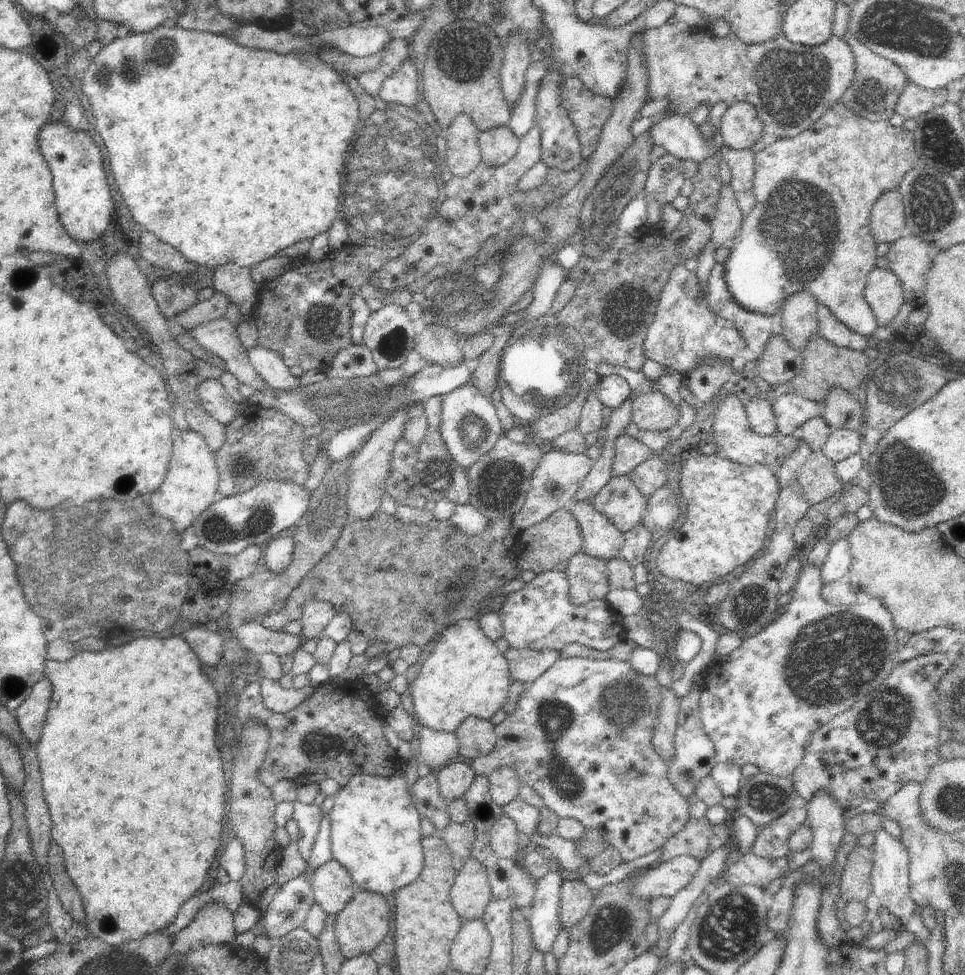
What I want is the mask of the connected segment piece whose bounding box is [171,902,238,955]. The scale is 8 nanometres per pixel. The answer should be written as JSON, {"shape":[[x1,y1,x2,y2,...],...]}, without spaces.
{"shape":[[216,902,202,908,194,920,176,935,171,954,181,955,213,945,234,945,237,938,233,914,222,903]]}

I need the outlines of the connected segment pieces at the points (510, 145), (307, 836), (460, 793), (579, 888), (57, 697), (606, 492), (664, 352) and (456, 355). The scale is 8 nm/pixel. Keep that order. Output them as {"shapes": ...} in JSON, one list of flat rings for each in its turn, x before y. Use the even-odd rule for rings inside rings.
{"shapes":[[[499,126,479,133,478,144,482,162,499,167,516,154,519,138,508,126]],[[298,800,294,802,294,814,292,817,296,820,297,826,302,832,302,837,298,840,297,847,300,855,306,861,310,858,310,851,319,832,320,821,323,816,320,806,302,804]],[[451,763,436,772,440,794,446,802,460,799,468,792,477,774,466,763]],[[581,880,562,883,560,895,559,921,561,928,571,932,590,910,593,896,588,886]],[[182,634,166,639,141,637,114,650,80,650,66,662,47,660,45,670,53,684,53,695,43,724,43,733,36,746,36,757,41,770,43,795,51,818,51,840,62,848,65,869,81,894,86,929,91,936,116,946,142,940,150,933,160,933,172,924,182,905,198,894,208,874,215,869,217,862,214,856,220,848,221,832,227,820,229,779,222,772,222,758,214,740,216,709,221,708,216,683,208,681,202,672,198,655]],[[615,476,595,496,592,505,620,532,627,533,643,519,647,498,627,476]],[[684,264,676,265,669,274,652,324,648,327,644,345,645,357,656,360,664,368,680,372,682,376,688,376,700,364,702,356,704,359,719,358,730,363,744,346,744,337,732,321,710,312,707,297,701,295,696,270,690,270]],[[429,321,424,330,415,336,414,349,429,364,454,368,464,360,460,345,453,329]]]}

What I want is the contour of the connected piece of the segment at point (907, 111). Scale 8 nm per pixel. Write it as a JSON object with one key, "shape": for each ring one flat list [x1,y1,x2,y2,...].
{"shape":[[908,82,905,91,896,101,895,112,900,114,904,121,911,118,917,120,920,115,948,102,947,92,946,88,928,90,916,83]]}

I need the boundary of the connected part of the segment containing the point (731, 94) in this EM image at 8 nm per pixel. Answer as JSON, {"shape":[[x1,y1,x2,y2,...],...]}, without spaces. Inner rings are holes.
{"shape":[[679,21,678,23,669,24,664,23,661,27,655,29,648,29,641,36,642,38,642,48,643,48,643,63,646,67,646,72,648,73,648,84,647,84,647,98,648,100,670,100,670,103,666,107,666,112,671,112,672,115,690,115,691,112,694,112,700,104,708,104,710,108,716,106,718,102,725,102,727,106,732,106,733,104,744,101,745,103,750,103,756,108,760,120,763,122,762,132,764,136,768,134,774,135,778,139,789,139,794,138,796,135,799,135,801,132,804,132,807,128,810,128,817,120,820,120,830,108,832,108,838,101,841,100,842,95,845,93,845,90,850,86,850,83,853,81,853,76,855,73,855,56,851,51,851,46,848,44,847,39,841,39,837,36,831,35,831,37,820,46,806,46,800,43,793,43,791,40,787,39,786,35,778,35,769,41,763,43,745,43,743,40,740,40,738,36,734,33,728,33,724,37,712,36,708,29,700,28,689,30,687,24,684,21]]}

